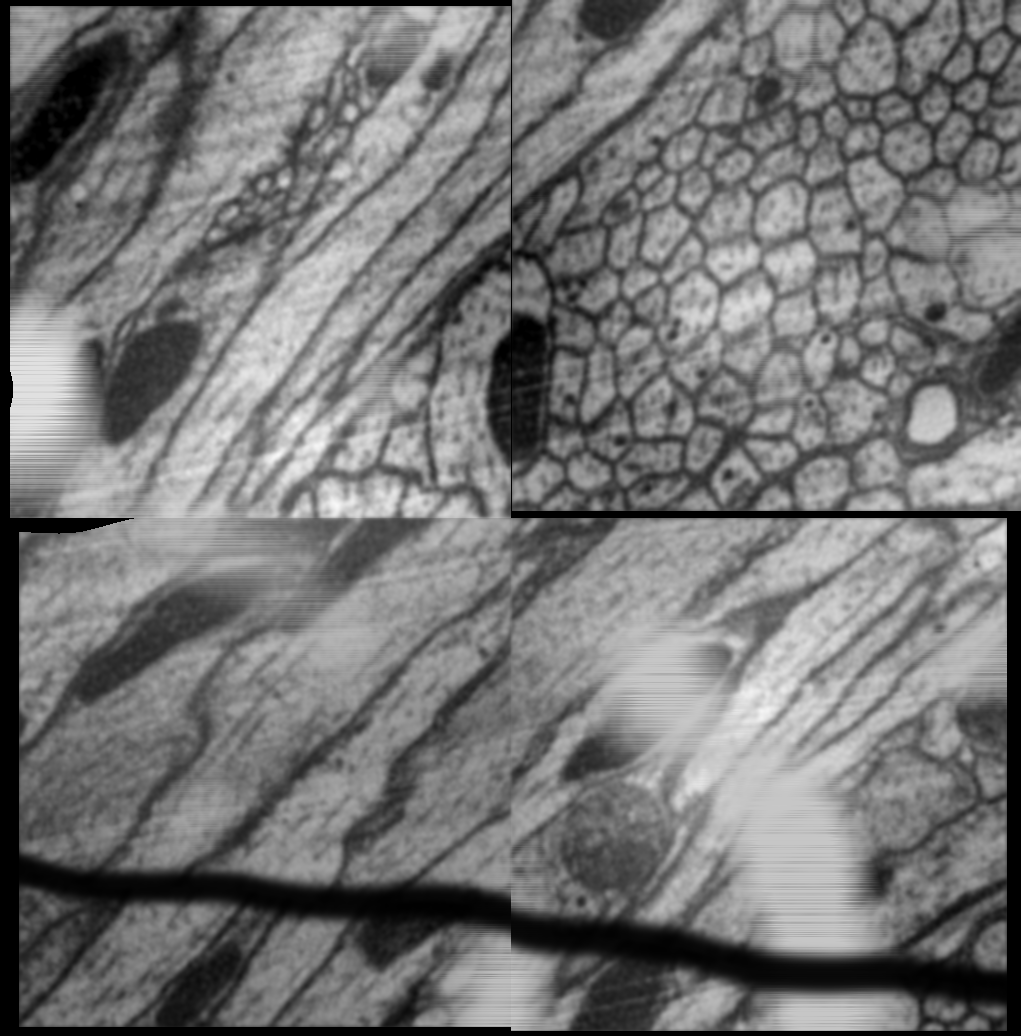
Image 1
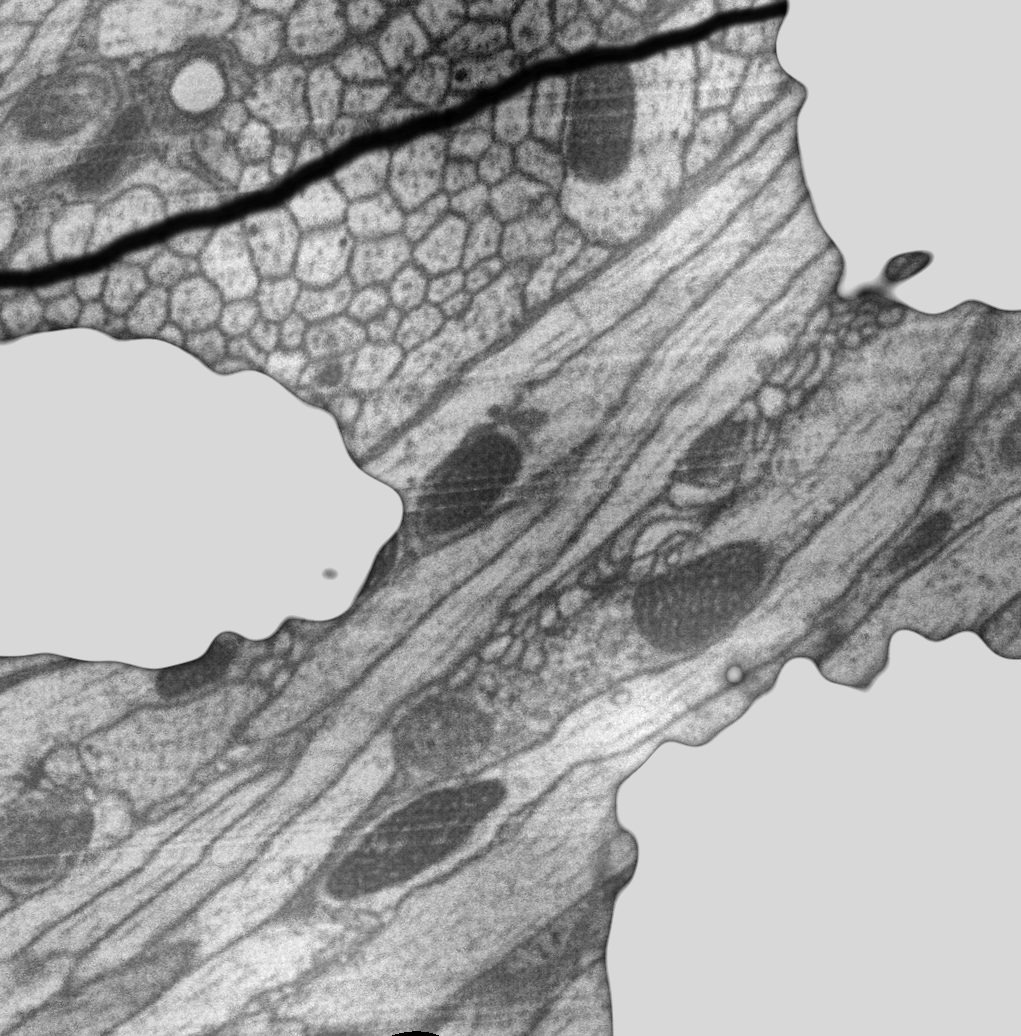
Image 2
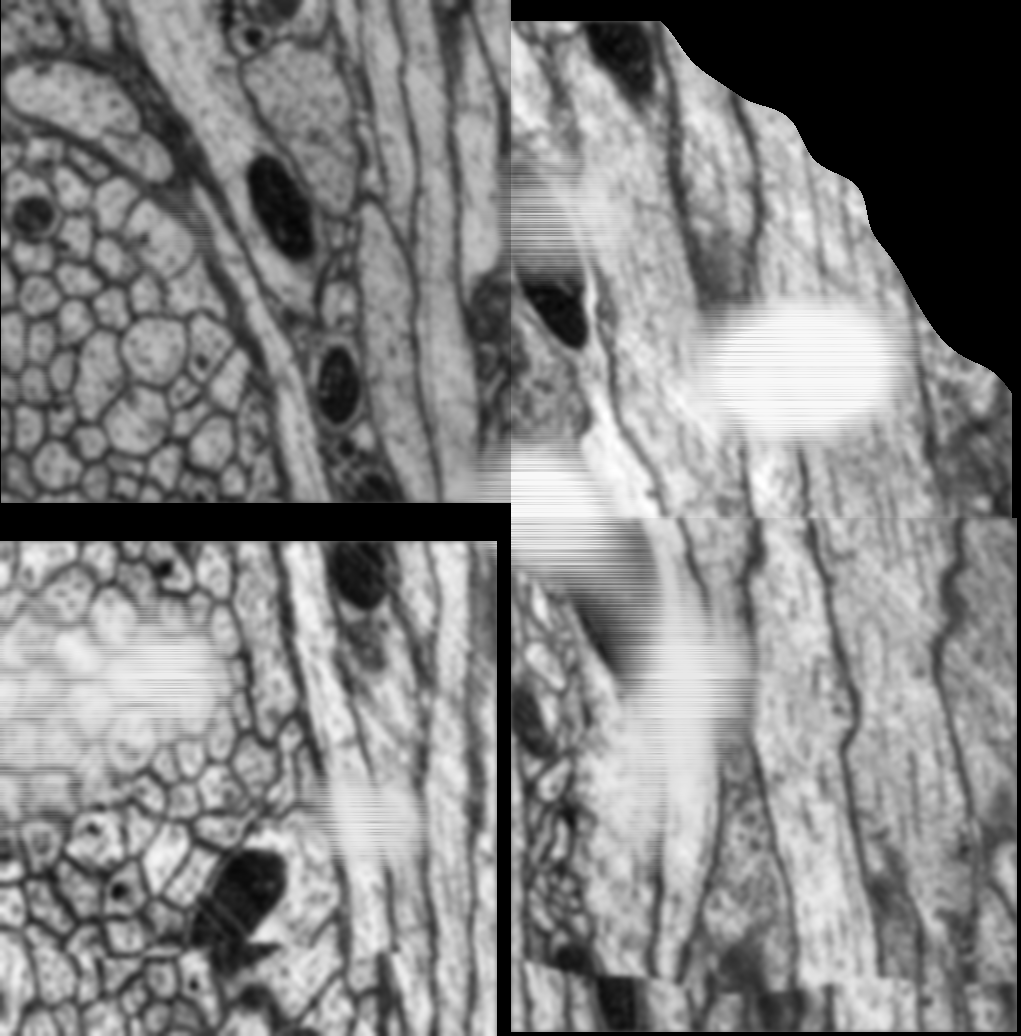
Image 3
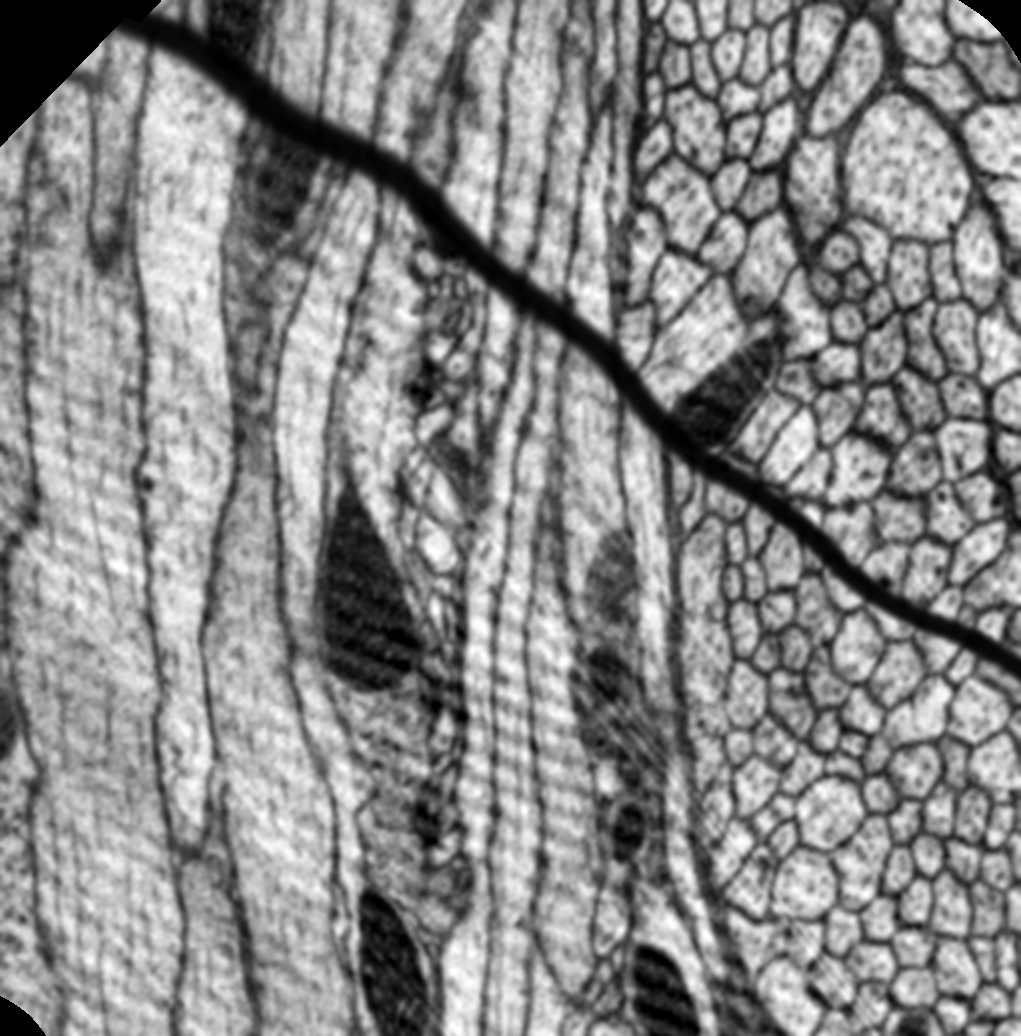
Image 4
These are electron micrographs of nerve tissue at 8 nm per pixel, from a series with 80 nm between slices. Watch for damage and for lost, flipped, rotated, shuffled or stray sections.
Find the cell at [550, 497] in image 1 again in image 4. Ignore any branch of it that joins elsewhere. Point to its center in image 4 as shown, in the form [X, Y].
[848, 326]

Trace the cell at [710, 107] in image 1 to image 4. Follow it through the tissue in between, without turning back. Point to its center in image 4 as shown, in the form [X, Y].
[745, 704]

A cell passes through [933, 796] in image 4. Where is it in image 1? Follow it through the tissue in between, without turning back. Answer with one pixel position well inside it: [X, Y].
[956, 131]

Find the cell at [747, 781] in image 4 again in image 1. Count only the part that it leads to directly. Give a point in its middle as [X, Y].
[793, 38]

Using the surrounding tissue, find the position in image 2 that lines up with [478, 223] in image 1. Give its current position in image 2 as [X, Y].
[637, 280]

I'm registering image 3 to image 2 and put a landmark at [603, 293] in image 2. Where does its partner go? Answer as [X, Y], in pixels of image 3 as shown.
[339, 782]

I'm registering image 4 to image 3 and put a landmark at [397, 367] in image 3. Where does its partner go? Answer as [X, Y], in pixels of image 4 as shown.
[566, 846]

